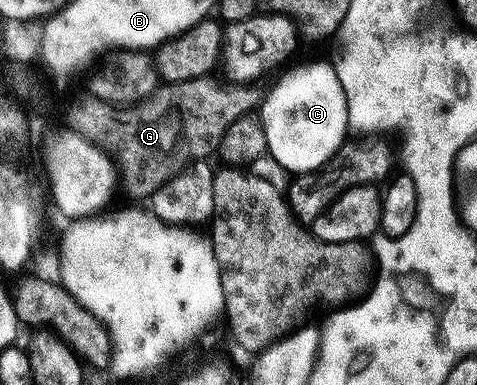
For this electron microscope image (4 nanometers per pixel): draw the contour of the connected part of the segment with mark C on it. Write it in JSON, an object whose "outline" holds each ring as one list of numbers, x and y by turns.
{"outline":[[331,63,300,64,292,68,269,92,264,105,258,108,262,126,266,130,267,155,277,160,279,167,288,174,315,172,319,170,331,156,346,143,349,135,348,99,344,93,342,82,338,82,338,74]]}

